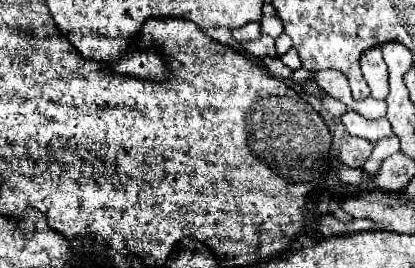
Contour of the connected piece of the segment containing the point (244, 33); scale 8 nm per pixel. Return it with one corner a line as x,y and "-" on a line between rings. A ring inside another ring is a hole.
251,22
251,24
245,24
243,28
233,30
231,34
233,34
235,40
255,40
255,38
261,36
261,26
255,24
255,22

